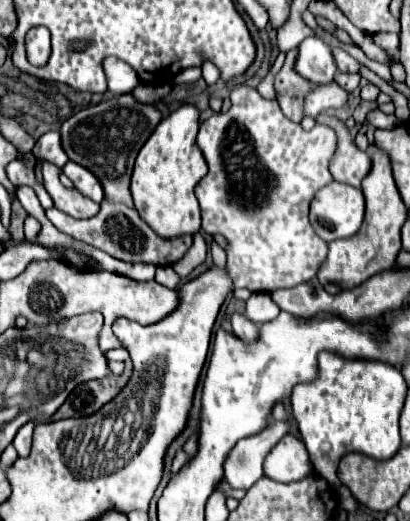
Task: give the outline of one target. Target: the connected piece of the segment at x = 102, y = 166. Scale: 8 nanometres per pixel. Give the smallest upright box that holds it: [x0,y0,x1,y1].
[46,94,193,266]

